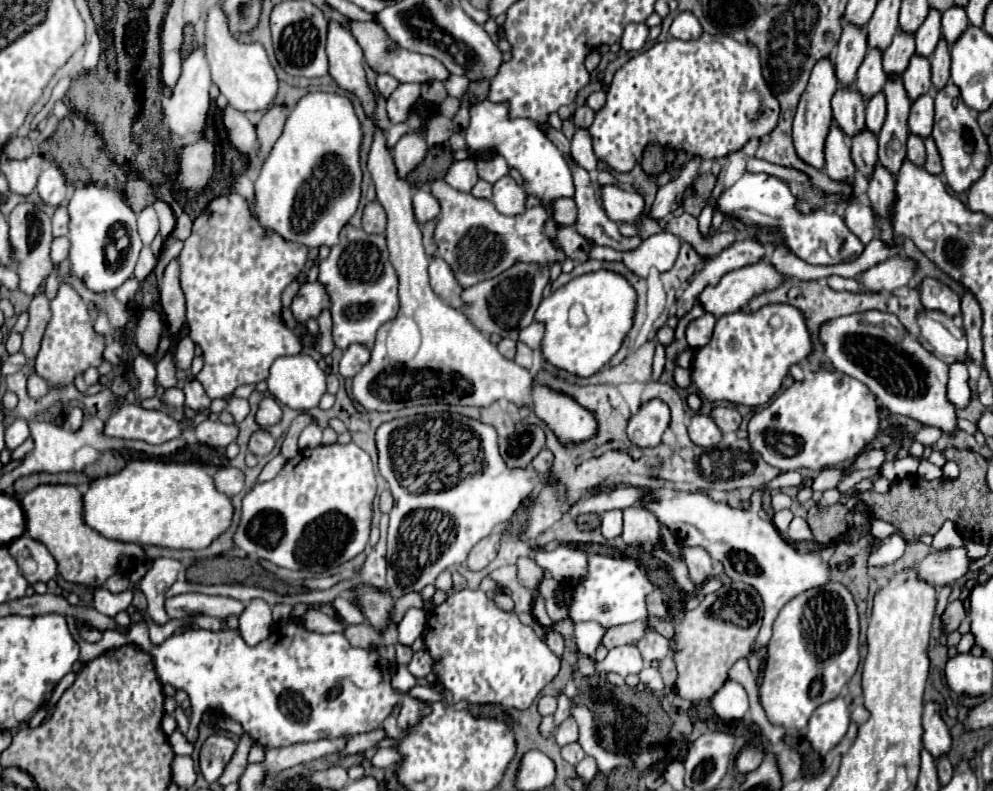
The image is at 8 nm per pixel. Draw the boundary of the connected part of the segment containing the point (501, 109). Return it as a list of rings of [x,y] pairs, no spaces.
[[[488,99],[474,103],[470,107],[470,125],[464,131],[466,149],[486,151],[502,155],[510,169],[517,169],[526,181],[526,193],[542,199],[546,209],[552,209],[552,201],[558,197],[572,197],[574,183],[566,159],[560,155],[558,147],[544,135],[534,119],[510,117],[510,103],[492,103]]]

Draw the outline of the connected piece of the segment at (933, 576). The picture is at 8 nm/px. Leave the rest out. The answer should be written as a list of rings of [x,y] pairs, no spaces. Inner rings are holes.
[[[950,547],[950,549],[936,551],[924,557],[920,563],[914,565],[914,571],[920,581],[930,583],[934,587],[942,587],[942,585],[954,583],[960,577],[964,577],[968,573],[970,563],[972,561],[966,557],[964,547],[960,549]]]

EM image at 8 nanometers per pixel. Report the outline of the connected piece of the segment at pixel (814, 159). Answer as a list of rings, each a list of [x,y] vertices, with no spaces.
[[[822,57],[814,69],[812,69],[812,75],[810,75],[810,81],[808,81],[808,87],[798,103],[798,109],[796,109],[796,115],[794,115],[794,147],[796,147],[796,153],[798,157],[812,165],[812,167],[824,167],[824,139],[826,139],[826,133],[828,133],[828,127],[832,123],[832,107],[830,107],[830,99],[838,87],[838,79],[836,79],[836,67],[834,67],[834,61],[830,57]]]

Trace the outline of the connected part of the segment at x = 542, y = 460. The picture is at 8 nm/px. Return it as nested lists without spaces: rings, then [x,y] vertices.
[[[542,449],[534,459],[532,459],[532,467],[538,473],[548,473],[552,467],[552,453],[548,449]]]

